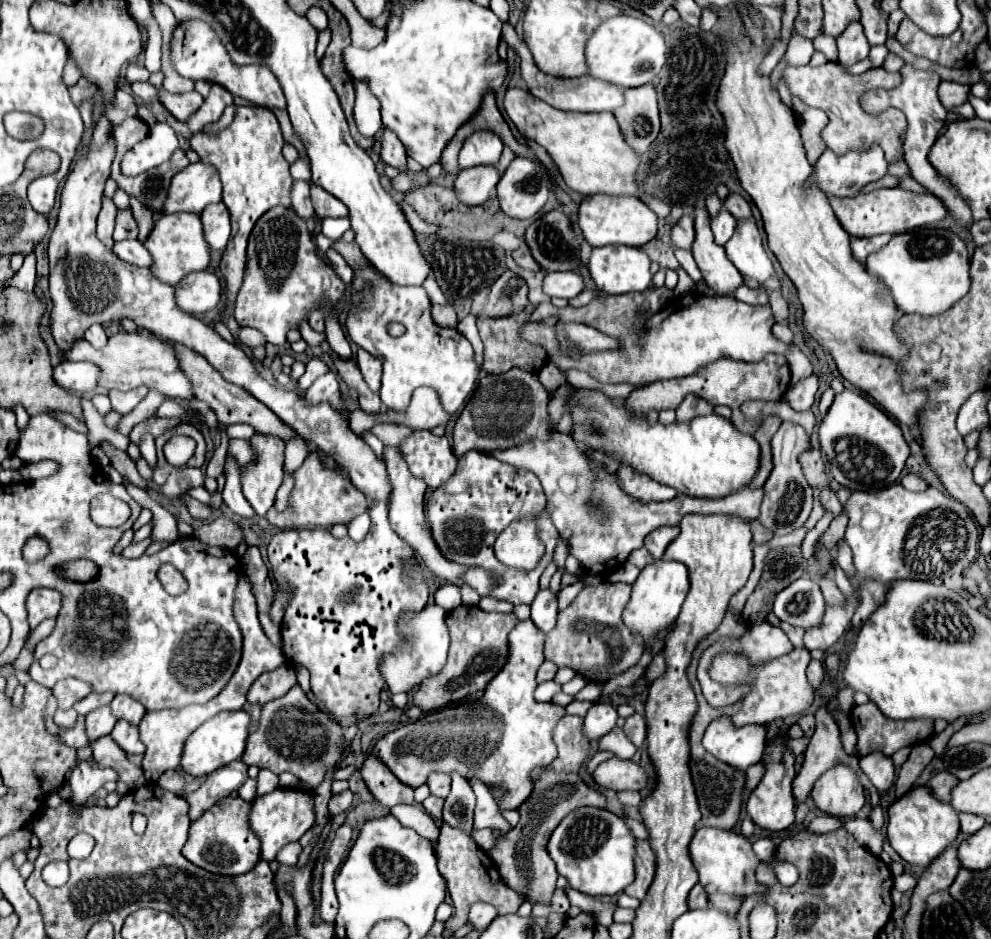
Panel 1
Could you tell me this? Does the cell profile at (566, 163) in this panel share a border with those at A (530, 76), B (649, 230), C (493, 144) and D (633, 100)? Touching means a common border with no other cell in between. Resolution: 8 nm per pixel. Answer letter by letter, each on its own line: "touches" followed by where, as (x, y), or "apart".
A: touches (564, 109)
B: touches (611, 195)
C: apart
D: touches (623, 136)

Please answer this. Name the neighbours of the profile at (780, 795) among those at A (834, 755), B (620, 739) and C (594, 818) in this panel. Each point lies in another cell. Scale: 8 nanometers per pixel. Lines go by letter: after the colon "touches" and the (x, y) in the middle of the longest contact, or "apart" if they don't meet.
A: touches (792, 789)
B: apart
C: apart

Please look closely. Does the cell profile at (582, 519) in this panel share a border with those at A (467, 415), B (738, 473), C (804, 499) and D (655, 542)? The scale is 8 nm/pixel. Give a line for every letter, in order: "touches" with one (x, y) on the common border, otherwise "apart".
A: touches (523, 442)
B: touches (711, 498)
C: touches (760, 503)
D: touches (658, 529)

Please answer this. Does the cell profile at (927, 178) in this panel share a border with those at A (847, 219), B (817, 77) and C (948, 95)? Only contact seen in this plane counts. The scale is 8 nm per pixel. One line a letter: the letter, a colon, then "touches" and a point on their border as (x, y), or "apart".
A: touches (940, 200)
B: touches (889, 108)
C: touches (939, 98)

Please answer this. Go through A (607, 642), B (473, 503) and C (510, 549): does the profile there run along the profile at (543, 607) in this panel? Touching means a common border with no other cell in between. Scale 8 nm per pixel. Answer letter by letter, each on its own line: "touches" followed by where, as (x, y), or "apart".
A: touches (555, 623)
B: touches (534, 597)
C: apart

